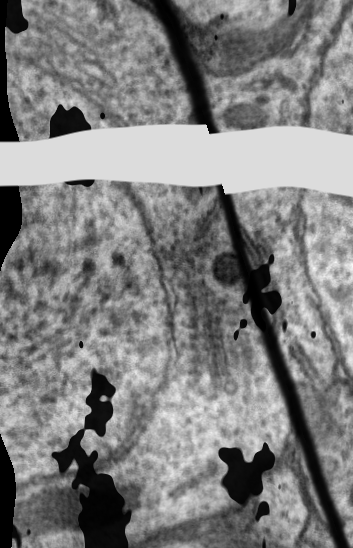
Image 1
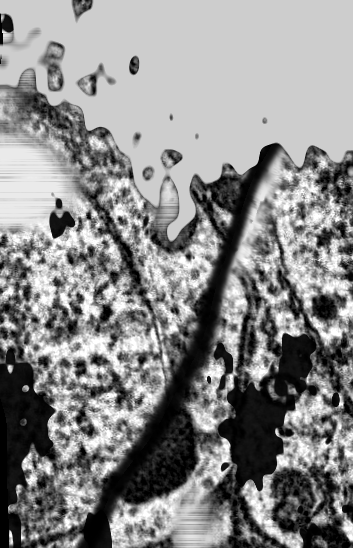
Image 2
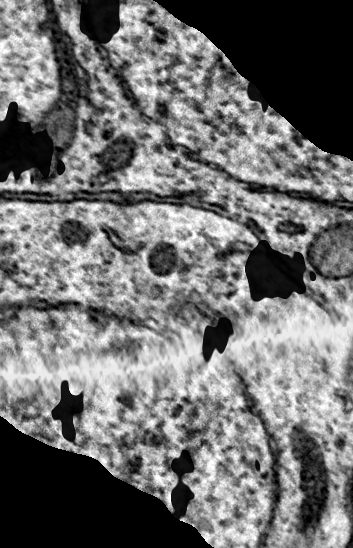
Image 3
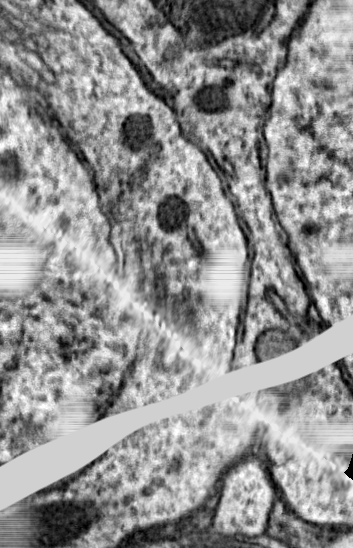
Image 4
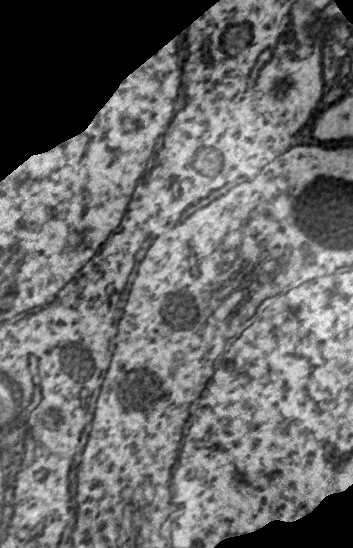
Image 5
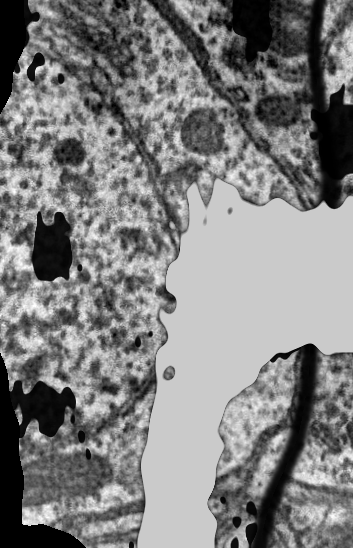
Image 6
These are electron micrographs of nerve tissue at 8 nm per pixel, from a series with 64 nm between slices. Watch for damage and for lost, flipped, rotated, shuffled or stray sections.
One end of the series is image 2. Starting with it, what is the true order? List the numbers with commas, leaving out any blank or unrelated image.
2, 5, 6, 4, 1, 3

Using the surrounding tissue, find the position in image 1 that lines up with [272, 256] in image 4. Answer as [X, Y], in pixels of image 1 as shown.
[302, 319]

